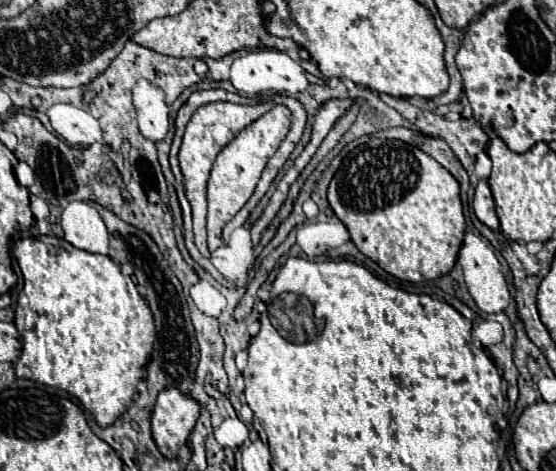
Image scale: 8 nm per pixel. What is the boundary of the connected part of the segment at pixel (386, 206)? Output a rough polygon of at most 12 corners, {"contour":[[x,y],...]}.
{"contour":[[416,146],[344,156],[328,204],[399,280],[456,264],[460,186]]}

